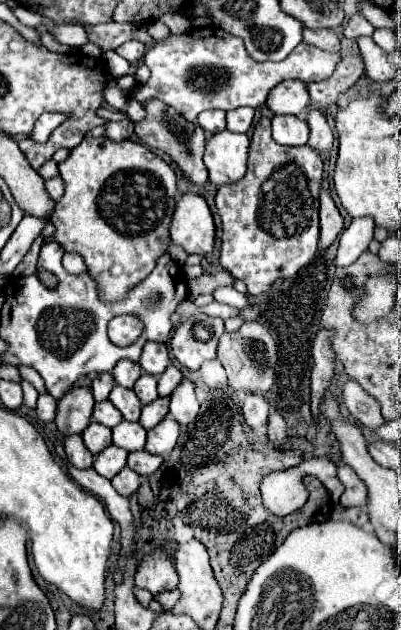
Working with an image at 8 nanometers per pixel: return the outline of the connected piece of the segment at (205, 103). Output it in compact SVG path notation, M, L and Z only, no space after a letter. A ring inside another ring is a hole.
M204 26L192 28L184 34L170 34L150 48L144 64L150 68L150 78L146 84L134 88L132 96L144 104L152 98L172 106L188 122L194 122L204 110L234 110L240 106L260 106L266 102L268 92L290 78L308 82L320 82L334 74L336 64L342 60L340 52L326 52L304 42L294 48L282 62L256 62L244 48L244 42L222 28Z

